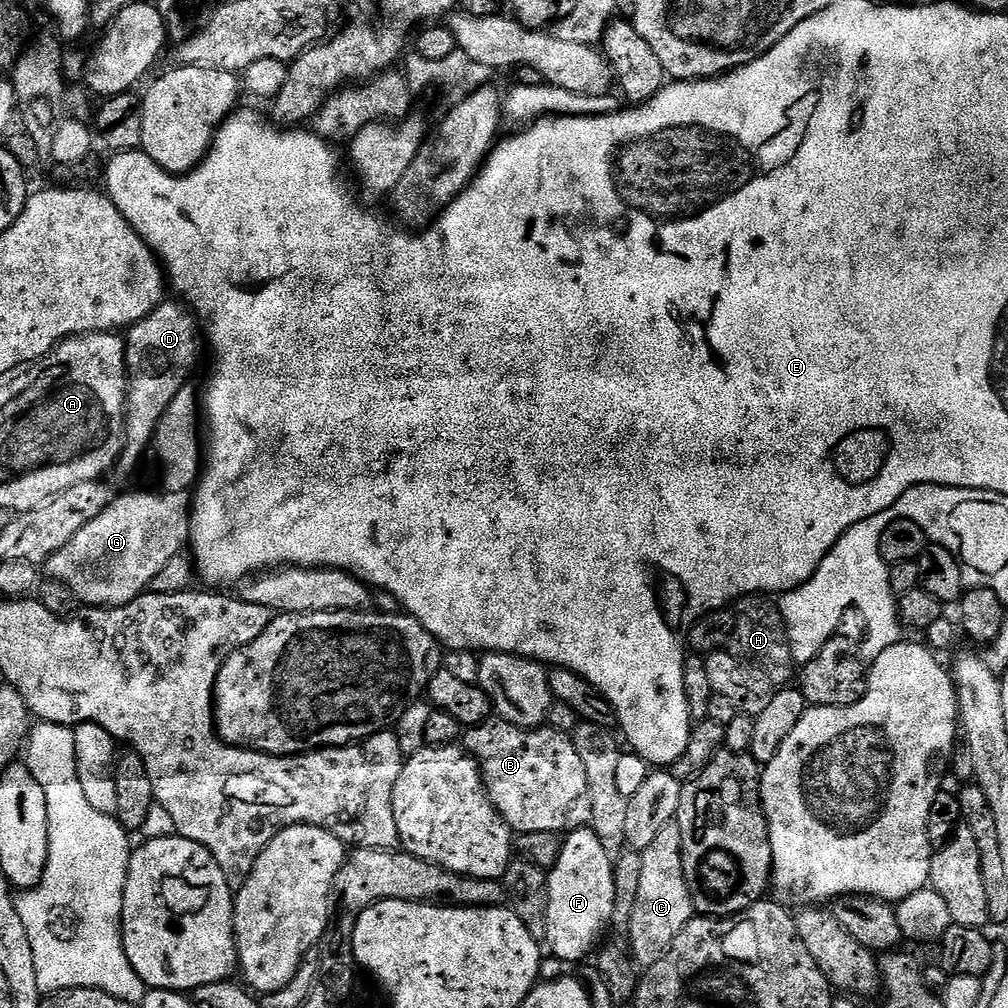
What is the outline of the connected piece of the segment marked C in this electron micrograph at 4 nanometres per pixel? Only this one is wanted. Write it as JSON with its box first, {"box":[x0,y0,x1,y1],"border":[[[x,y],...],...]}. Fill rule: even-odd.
{"box":[628,826,694,962],"border":[[[675,826],[663,828],[643,849],[640,860],[640,885],[636,888],[636,901],[632,904],[632,913],[628,916],[628,936],[632,939],[630,955],[633,961],[651,962],[659,960],[669,948],[674,938],[694,918],[694,909],[690,890],[684,877],[684,863],[680,847],[682,838]]]}

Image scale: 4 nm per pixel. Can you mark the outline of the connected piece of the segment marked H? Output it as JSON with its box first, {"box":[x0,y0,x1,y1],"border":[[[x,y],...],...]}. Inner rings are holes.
{"box":[727,595,794,690],"border":[[[767,595],[744,596],[734,605],[734,630],[728,639],[727,652],[738,662],[750,666],[773,689],[779,690],[791,685],[794,680],[794,661],[788,645],[788,632],[784,628],[784,619],[779,607],[772,604]]]}

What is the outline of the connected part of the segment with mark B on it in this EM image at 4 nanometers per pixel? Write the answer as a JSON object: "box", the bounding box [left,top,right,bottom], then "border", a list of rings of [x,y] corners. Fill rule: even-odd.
{"box":[462,718,589,834],"border":[[[489,718],[463,733],[462,747],[480,768],[488,801],[513,833],[567,834],[589,819],[586,774],[571,735],[547,726],[519,728]]]}

